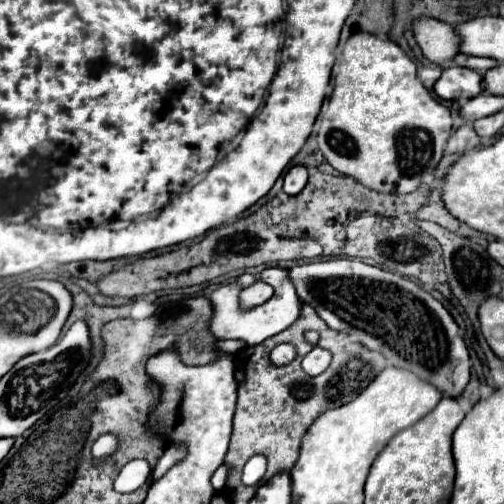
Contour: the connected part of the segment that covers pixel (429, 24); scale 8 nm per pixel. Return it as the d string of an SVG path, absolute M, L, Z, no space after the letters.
M416 18L412 22L412 32L422 48L424 56L440 66L450 66L452 58L458 54L458 36L454 28L436 18Z

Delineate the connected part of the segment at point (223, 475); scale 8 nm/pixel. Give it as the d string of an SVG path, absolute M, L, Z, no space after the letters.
M222 464L212 476L212 486L214 486L216 492L222 492L222 488L226 486L226 478L228 478L228 466Z

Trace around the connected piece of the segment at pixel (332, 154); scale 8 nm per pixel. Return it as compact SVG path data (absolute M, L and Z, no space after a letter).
M356 32L346 40L342 62L338 64L334 78L334 90L320 112L318 130L320 152L334 170L356 178L360 184L366 184L376 192L408 194L422 182L422 170L440 162L450 132L450 110L430 96L416 76L416 64L396 42L382 40L368 32Z

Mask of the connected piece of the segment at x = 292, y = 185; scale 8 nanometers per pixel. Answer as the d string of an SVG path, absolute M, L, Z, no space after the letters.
M292 166L284 176L284 192L296 196L308 182L308 170L304 166Z

